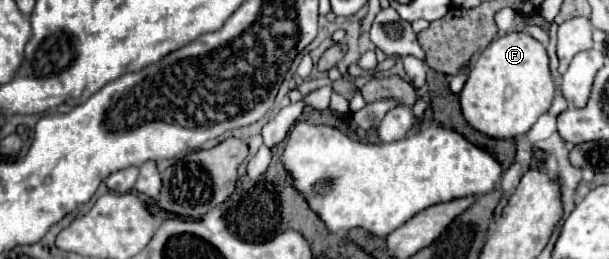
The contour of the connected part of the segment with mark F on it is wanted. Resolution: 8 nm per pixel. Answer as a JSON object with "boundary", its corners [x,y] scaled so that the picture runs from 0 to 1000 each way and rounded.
{"boundary":[[[833,127],[813,151],[773,259],[754,367],[760,452],[787,514],[810,537],[846,537],[862,521],[878,467],[905,413],[911,320],[901,274],[895,181],[869,127]]]}

